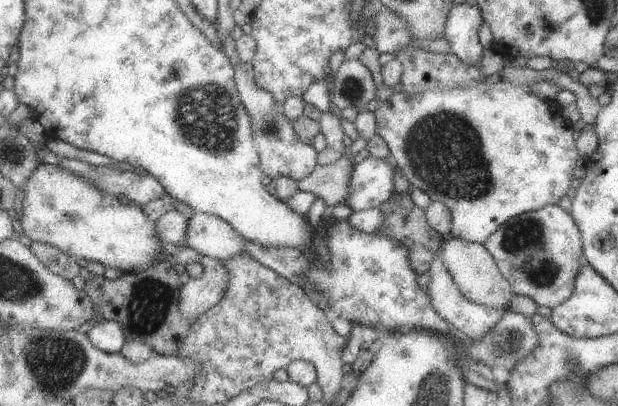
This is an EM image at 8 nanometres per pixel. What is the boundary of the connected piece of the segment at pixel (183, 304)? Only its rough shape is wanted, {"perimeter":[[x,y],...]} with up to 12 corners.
{"perimeter":[[202,256],[203,273],[184,278],[181,314],[196,316],[224,295],[228,272],[222,260]]}

